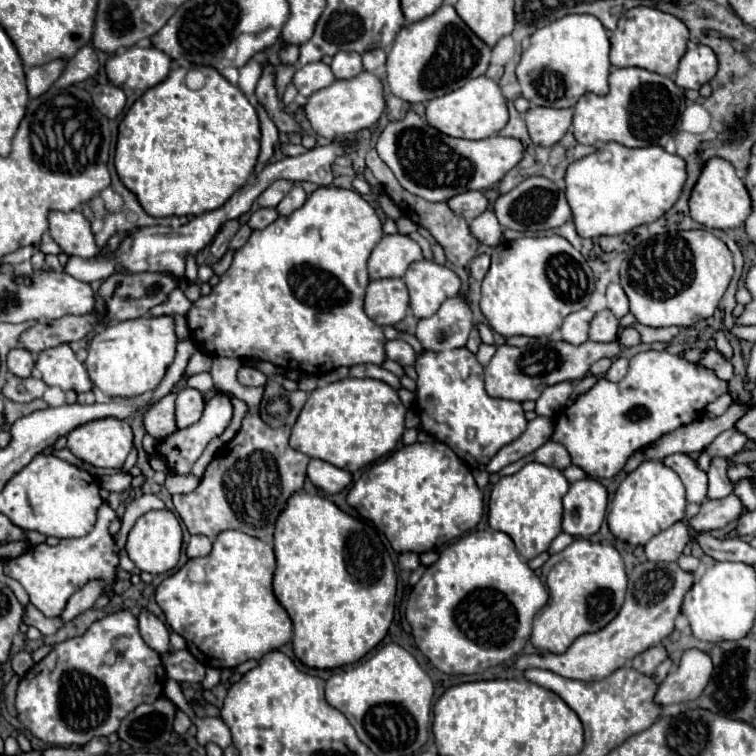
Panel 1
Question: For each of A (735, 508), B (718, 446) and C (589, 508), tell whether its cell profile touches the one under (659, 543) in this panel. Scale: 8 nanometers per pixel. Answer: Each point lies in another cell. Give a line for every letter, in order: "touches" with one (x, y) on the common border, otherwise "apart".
A: touches (688, 526)
B: apart
C: apart

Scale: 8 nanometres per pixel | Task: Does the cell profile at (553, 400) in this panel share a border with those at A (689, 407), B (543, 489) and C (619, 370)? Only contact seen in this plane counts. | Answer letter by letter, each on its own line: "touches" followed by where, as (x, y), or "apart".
A: touches (559, 412)
B: apart
C: apart

